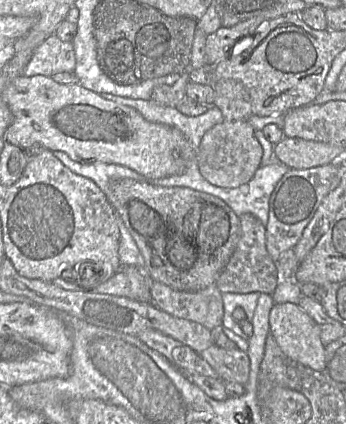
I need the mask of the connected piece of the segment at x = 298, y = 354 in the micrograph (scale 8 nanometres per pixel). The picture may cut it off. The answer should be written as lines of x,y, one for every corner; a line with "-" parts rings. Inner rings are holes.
275,303
269,316
270,333
290,359
316,371
325,367
325,346
317,323
294,303

